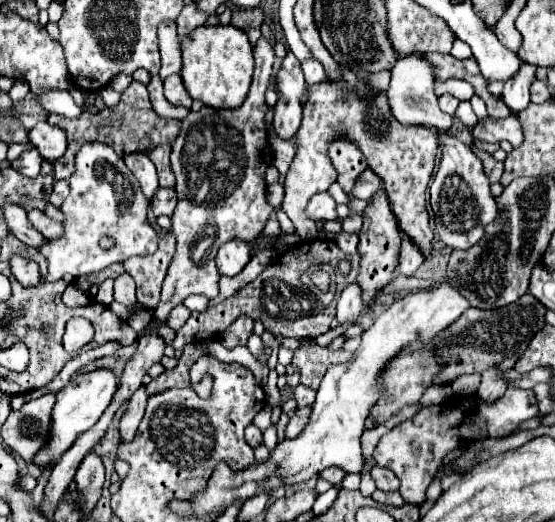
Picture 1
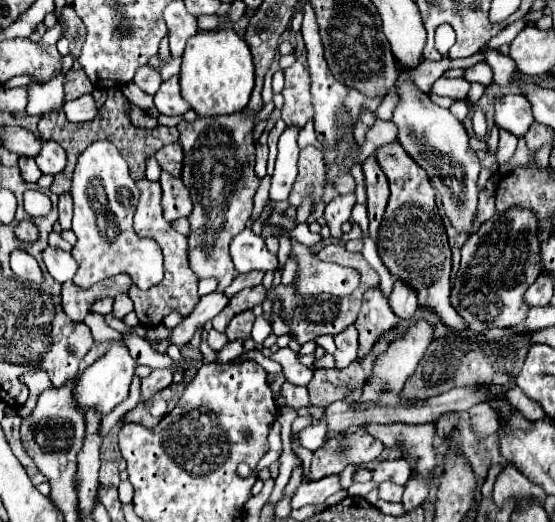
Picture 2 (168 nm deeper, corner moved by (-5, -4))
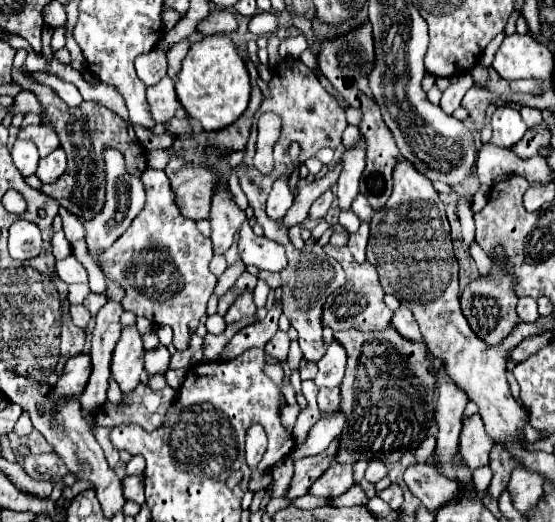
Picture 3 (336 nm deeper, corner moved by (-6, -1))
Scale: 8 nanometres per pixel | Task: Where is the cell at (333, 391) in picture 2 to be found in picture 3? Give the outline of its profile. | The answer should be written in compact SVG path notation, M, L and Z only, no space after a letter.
M321 387L317 401L319 401L321 411L337 411L341 405L341 389L339 387L333 387L333 389Z

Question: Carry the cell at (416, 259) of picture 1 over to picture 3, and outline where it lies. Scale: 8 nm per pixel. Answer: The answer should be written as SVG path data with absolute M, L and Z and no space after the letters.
M399 307L399 309L395 311L391 323L395 325L395 329L397 329L403 337L407 337L407 339L411 339L411 341L423 341L423 339L421 339L421 333L419 333L419 325L415 323L411 309Z

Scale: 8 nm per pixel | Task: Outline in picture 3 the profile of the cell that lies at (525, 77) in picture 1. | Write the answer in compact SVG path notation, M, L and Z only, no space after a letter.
M513 105L497 107L497 111L491 117L491 125L493 125L491 143L501 147L515 145L527 131L527 125L523 117L519 115L519 109Z

